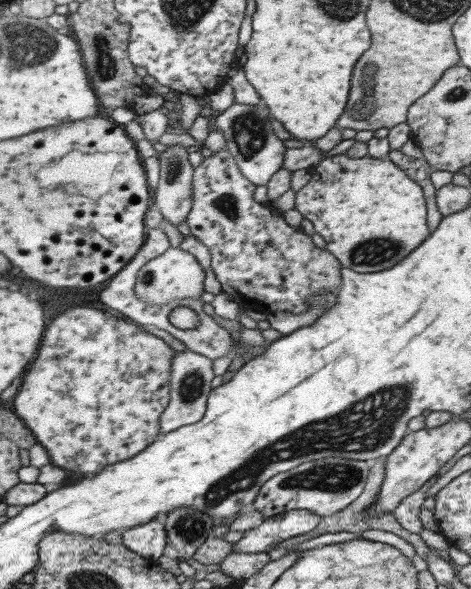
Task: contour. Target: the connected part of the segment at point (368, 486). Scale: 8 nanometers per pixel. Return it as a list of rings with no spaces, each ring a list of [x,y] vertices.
[[[381,461],[375,463],[371,468],[369,468],[369,473],[367,474],[367,479],[365,480],[365,485],[362,492],[348,506],[345,506],[342,510],[339,510],[332,515],[323,516],[313,529],[299,535],[291,536],[286,540],[281,540],[280,542],[273,544],[271,548],[291,548],[291,546],[294,546],[294,544],[300,544],[300,542],[304,542],[304,540],[310,540],[310,538],[314,538],[314,536],[318,536],[318,534],[326,534],[326,532],[353,532],[354,534],[358,535],[358,533],[361,533],[364,530],[378,528],[378,530],[392,532],[392,534],[396,534],[396,536],[400,536],[400,538],[406,540],[413,546],[415,553],[421,559],[424,559],[426,557],[426,552],[429,552],[430,548],[424,544],[420,536],[410,533],[402,528],[396,519],[394,519],[392,512],[385,512],[377,517],[371,517],[367,513],[369,506],[375,502],[377,499],[377,494],[379,494],[380,485],[382,484],[384,478],[384,465],[385,463]]]

